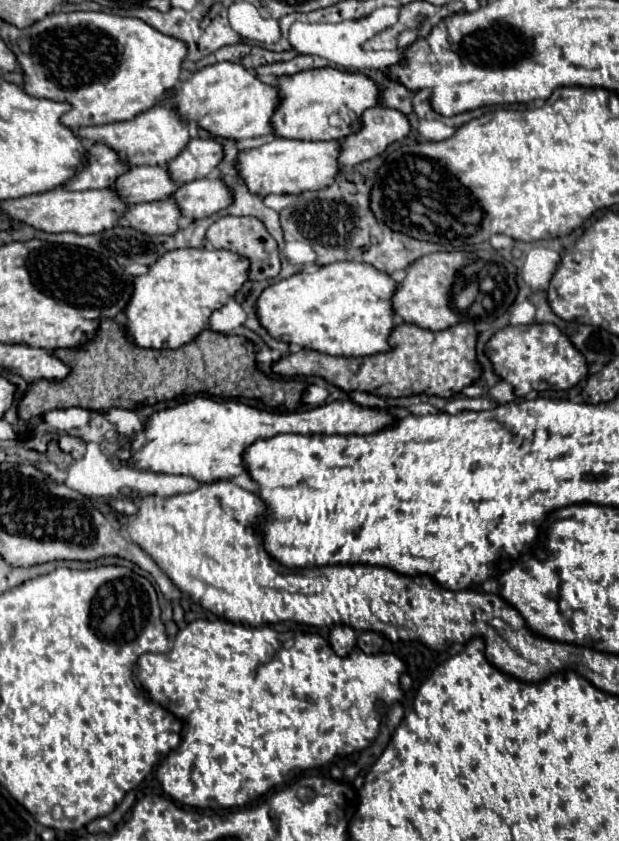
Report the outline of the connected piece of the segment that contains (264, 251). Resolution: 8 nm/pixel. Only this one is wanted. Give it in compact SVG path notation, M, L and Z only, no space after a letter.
M238 216L218 218L206 230L206 240L214 248L230 250L230 252L236 252L236 254L244 256L250 262L248 280L268 280L268 278L276 278L278 272L280 272L280 250L278 250L278 244L274 242L274 238L270 238L270 234L262 226L262 222L258 222L258 218L238 218Z

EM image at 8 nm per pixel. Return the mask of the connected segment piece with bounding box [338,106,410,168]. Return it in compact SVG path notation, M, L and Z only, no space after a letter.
M374 106L362 112L360 128L340 138L338 164L344 168L356 166L386 150L388 144L408 136L408 118L392 108Z

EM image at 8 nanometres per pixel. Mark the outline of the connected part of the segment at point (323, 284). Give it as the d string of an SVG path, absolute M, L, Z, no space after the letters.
M334 262L314 272L298 272L284 278L256 298L258 322L282 342L298 344L330 356L370 356L390 350L388 336L394 328L390 294L396 282L362 262Z

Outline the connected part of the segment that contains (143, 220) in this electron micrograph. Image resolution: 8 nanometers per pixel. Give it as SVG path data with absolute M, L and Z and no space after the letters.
M170 200L142 202L128 206L122 220L126 220L130 228L144 234L152 234L152 236L174 234L178 230L180 210Z

